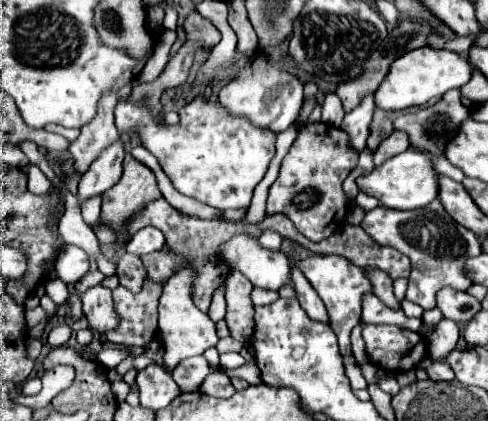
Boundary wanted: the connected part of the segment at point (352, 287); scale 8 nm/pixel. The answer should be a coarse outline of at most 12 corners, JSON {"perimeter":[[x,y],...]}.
{"perimeter":[[340,255],[296,263],[326,305],[352,389],[366,389],[350,334],[362,297],[366,269]]}

